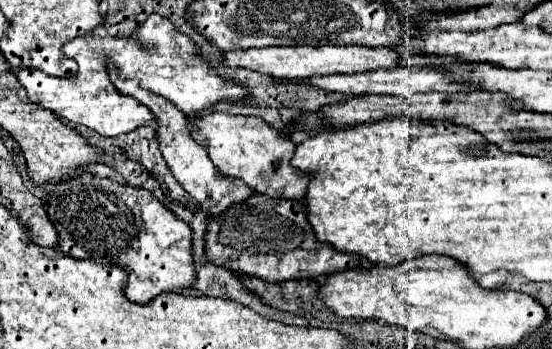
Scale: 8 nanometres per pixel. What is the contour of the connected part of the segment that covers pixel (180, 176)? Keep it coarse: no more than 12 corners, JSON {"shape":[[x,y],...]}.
{"shape":[[123,79],[111,83],[153,111],[155,135],[179,185],[211,215],[253,195],[221,175],[187,129],[187,117],[161,95]]}

